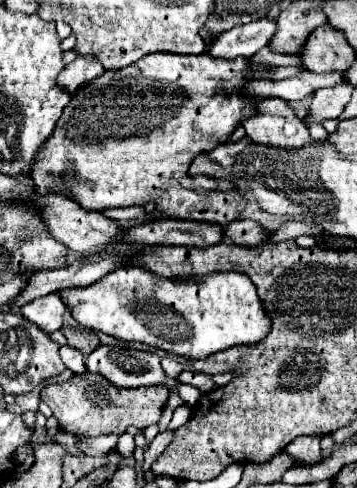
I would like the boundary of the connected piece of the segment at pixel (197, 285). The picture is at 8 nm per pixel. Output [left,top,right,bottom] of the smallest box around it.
[21,266,269,360]

